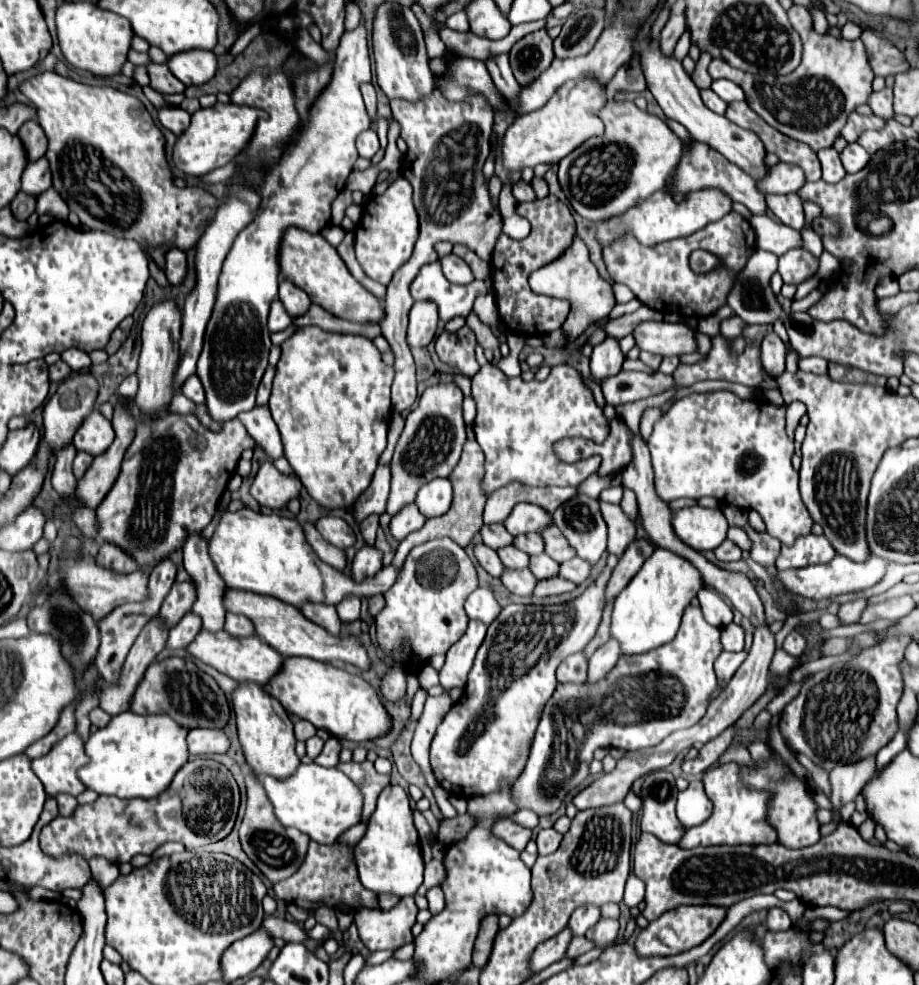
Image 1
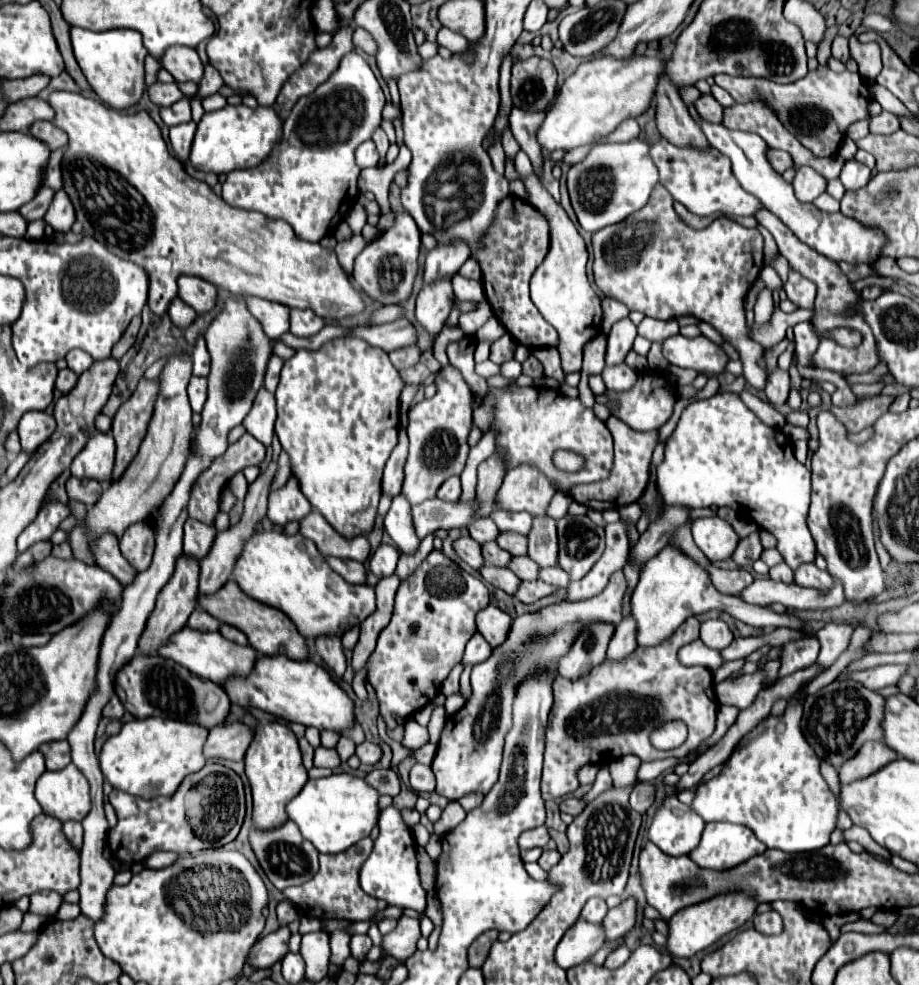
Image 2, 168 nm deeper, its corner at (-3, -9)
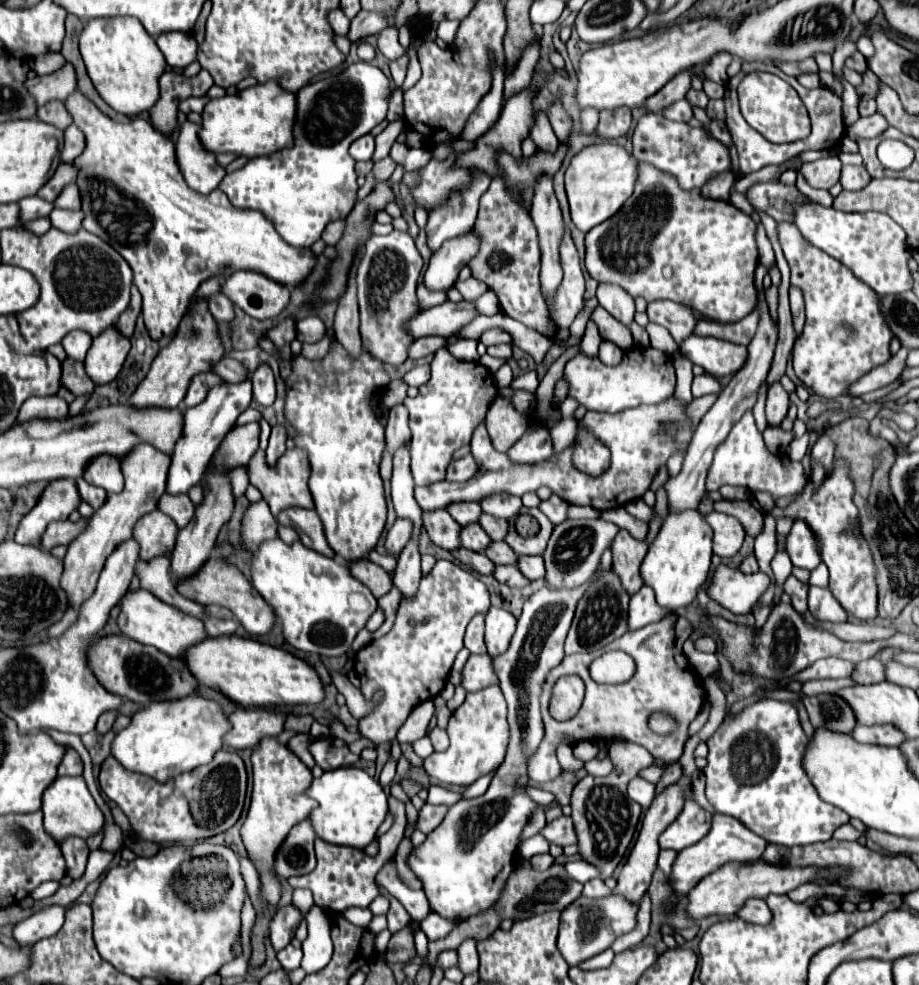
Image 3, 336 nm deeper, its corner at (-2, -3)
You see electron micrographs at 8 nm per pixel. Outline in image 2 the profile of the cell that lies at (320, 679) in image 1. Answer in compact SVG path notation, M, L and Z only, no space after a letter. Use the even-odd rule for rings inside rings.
M261 656L255 670L247 678L231 678L225 682L225 692L233 704L255 706L287 722L315 726L319 730L343 732L355 724L355 704L347 692L319 664L305 660L297 662L287 656Z

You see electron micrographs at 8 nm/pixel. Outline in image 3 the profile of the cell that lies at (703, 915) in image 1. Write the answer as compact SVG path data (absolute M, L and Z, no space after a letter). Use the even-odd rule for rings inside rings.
M758 858L752 864L722 864L718 872L702 878L688 894L688 914L692 918L704 918L710 914L734 916L738 908L750 898L766 898L770 894L786 894L800 884L812 882L818 872L814 868L774 868L774 864L766 864L766 860Z

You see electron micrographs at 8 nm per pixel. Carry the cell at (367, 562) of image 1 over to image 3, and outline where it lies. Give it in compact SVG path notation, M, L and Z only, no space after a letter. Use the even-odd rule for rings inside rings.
M396 520L394 526L388 530L388 536L386 536L386 550L394 556L398 556L402 552L402 548L408 544L410 540L410 532L412 532L412 524L408 520Z

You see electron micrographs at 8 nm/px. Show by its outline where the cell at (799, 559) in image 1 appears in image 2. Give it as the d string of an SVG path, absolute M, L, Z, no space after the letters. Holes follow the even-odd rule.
M803 564L795 570L795 582L799 586L807 586L807 588L829 588L833 578L829 574L829 570L819 570L815 564Z

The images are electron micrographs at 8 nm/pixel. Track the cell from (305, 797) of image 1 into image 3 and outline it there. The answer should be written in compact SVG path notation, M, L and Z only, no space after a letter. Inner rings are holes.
M352 766L324 772L312 782L308 796L318 802L318 808L310 816L312 826L318 838L330 844L342 844L364 850L374 840L376 830L380 828L388 812L388 802L382 786L364 770Z

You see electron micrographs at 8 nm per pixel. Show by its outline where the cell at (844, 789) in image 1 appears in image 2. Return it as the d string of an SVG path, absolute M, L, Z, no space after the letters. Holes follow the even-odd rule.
M865 742L863 748L855 754L855 758L847 760L839 770L841 784L855 782L859 778L867 778L875 772L879 772L883 766L893 762L897 758L895 750L881 742Z

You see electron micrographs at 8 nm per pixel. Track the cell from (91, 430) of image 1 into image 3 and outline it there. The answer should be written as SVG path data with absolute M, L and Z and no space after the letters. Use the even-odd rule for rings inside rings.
M100 456L100 458L92 460L88 466L90 468L86 468L86 472L84 472L86 482L104 488L108 494L122 492L124 476L122 476L122 470L120 470L120 462L116 458Z

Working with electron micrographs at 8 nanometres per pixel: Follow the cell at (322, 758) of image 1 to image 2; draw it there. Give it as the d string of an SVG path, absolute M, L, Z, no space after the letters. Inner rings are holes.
M343 736L343 738L339 738L339 742L337 742L335 750L337 750L337 754L339 754L341 762L347 762L347 760L349 760L349 756L353 756L353 754L355 754L355 742L353 742L351 738Z

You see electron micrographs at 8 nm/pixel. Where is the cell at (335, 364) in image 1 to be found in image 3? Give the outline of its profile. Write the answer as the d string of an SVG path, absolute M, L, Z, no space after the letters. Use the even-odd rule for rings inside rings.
M334 344L322 360L312 362L296 356L292 374L286 380L286 422L298 432L294 436L296 446L308 450L312 464L308 484L316 512L330 548L346 564L366 558L366 552L376 548L386 526L388 506L378 472L384 428L376 420L368 398L388 382L390 376L380 360L368 352L352 360L340 344Z

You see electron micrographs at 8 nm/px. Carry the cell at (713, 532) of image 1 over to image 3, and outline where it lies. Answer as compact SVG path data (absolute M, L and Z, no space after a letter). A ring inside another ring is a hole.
M712 512L706 516L706 522L714 530L714 554L722 558L734 556L740 550L746 536L746 532L742 532L744 528L740 520L722 512Z

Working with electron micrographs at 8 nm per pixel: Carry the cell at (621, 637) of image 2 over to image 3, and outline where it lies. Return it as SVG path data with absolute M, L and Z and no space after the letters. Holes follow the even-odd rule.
M642 586L630 600L630 612L628 612L628 628L638 630L650 622L662 620L666 616L666 608L658 608L658 602L654 600L654 590Z

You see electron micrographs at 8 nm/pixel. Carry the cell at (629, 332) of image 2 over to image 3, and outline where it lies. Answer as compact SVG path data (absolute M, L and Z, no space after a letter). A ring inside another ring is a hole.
M598 284L596 298L602 308L606 308L616 320L622 324L630 324L634 320L634 298L624 288L618 288L616 284Z

